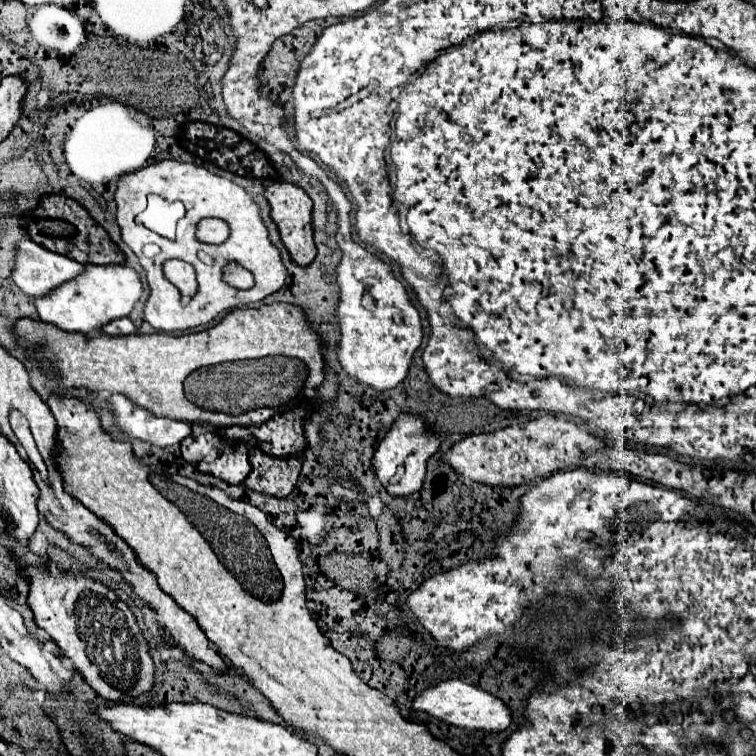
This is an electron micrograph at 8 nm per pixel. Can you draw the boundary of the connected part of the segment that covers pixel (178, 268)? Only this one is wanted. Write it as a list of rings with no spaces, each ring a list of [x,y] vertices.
[[[169,259],[165,265],[165,275],[169,277],[171,283],[181,291],[181,295],[193,297],[197,293],[197,279],[195,279],[195,269],[179,259]]]

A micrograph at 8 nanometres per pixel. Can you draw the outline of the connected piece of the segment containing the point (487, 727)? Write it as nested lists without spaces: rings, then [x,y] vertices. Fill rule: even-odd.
[[[449,679],[431,689],[425,689],[421,695],[415,697],[413,709],[425,711],[437,719],[449,721],[451,725],[457,725],[457,727],[467,727],[471,731],[479,729],[479,731],[487,731],[487,733],[501,733],[511,725],[511,711],[501,699],[493,697],[491,693],[483,691],[481,687],[463,683],[459,679]]]

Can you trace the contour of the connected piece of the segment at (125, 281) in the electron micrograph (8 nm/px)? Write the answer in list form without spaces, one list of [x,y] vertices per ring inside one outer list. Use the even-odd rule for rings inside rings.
[[[87,265],[87,269],[79,277],[63,283],[55,291],[51,291],[51,295],[35,297],[35,305],[37,305],[39,317],[43,323],[51,323],[51,325],[59,327],[61,331],[75,331],[75,333],[85,333],[85,337],[93,337],[89,333],[101,331],[109,321],[129,317],[129,313],[133,311],[141,293],[143,293],[143,283],[133,267],[129,267],[129,265]]]

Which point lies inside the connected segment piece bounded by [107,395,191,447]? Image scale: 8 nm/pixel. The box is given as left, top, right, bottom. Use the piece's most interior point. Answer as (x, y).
(134, 420)

